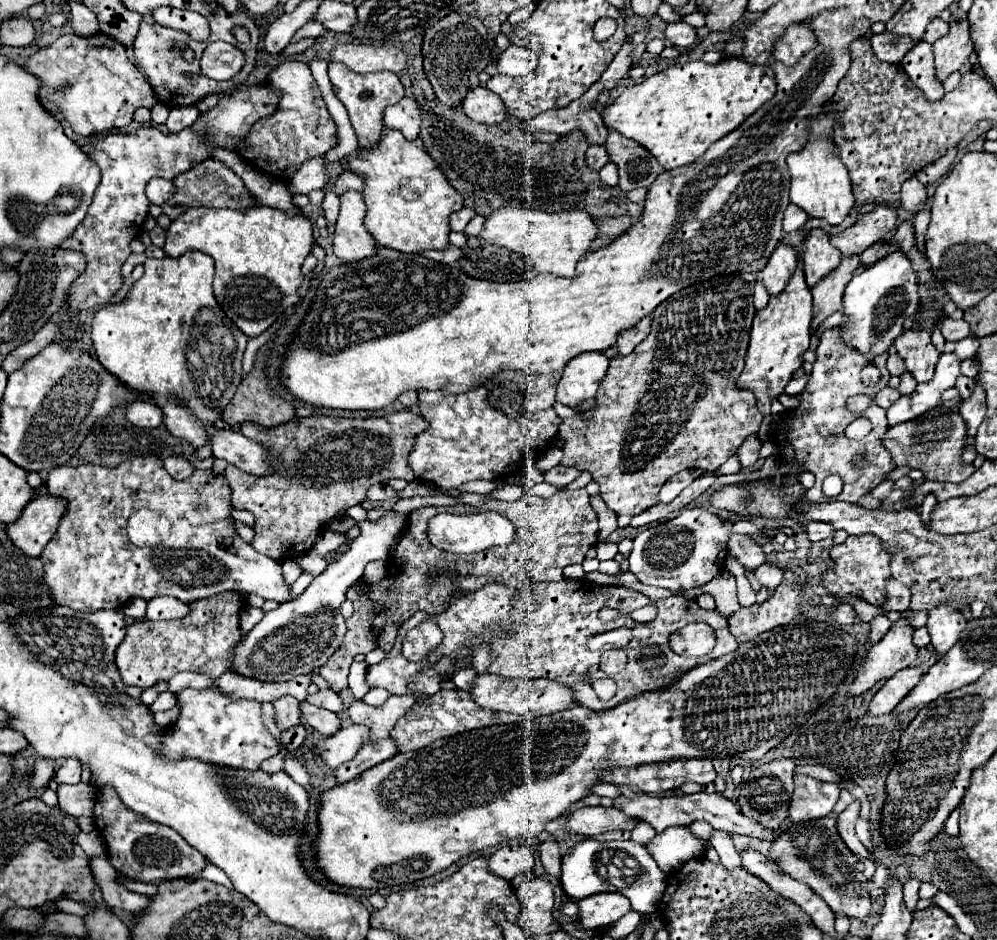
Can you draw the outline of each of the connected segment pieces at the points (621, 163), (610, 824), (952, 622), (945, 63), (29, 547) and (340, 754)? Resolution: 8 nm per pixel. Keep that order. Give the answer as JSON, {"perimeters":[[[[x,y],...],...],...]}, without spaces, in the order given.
{"perimeters":[[[[609,131],[607,137],[607,155],[609,161],[617,165],[619,169],[619,187],[623,191],[631,191],[637,187],[649,187],[657,175],[661,175],[665,169],[643,149],[639,143],[625,139],[623,135]]],[[[583,807],[567,817],[567,827],[577,835],[599,835],[607,831],[633,831],[639,823],[637,817],[629,817],[615,807]]],[[[939,605],[929,611],[927,631],[931,635],[931,645],[939,655],[945,655],[955,645],[963,627],[965,617],[951,605]]],[[[963,9],[953,11],[949,19],[949,33],[933,43],[937,79],[943,81],[947,75],[957,71],[973,53],[973,41],[969,35],[969,19]]],[[[55,495],[35,497],[21,513],[21,517],[9,525],[7,533],[11,541],[23,553],[31,557],[39,557],[43,547],[53,539],[59,521],[67,513],[67,503]]],[[[347,725],[339,729],[335,735],[319,741],[313,747],[313,753],[321,761],[325,761],[331,769],[337,769],[341,763],[347,763],[355,757],[365,739],[367,739],[367,729],[359,725]]]]}

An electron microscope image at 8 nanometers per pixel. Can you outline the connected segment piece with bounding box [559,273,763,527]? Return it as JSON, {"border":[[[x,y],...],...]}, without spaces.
{"border":[[[753,273],[723,275],[695,283],[663,301],[653,313],[655,319],[649,337],[635,349],[635,353],[611,359],[609,371],[597,391],[599,407],[581,413],[589,419],[571,417],[561,421],[561,465],[589,471],[593,475],[601,499],[607,509],[617,515],[617,527],[627,527],[635,515],[655,507],[659,503],[659,489],[669,477],[691,467],[703,471],[719,469],[747,435],[759,431],[763,415],[755,405],[755,397],[735,389],[735,377],[743,371],[743,357],[755,315],[753,285]]]}

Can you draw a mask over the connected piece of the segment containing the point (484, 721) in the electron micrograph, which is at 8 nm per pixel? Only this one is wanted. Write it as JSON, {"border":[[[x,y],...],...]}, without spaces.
{"border":[[[441,689],[439,693],[431,695],[431,699],[427,703],[415,703],[415,707],[411,711],[407,711],[407,715],[403,715],[403,719],[397,721],[395,729],[391,731],[391,739],[395,739],[399,753],[407,753],[407,751],[417,751],[437,739],[459,735],[459,733],[465,733],[471,729],[503,725],[503,723],[517,723],[517,721],[519,721],[519,717],[511,715],[511,713],[495,713],[495,711],[479,709],[475,705],[475,701],[471,701],[467,691]]]}

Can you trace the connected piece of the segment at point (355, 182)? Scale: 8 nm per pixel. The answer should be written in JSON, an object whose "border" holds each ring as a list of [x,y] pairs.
{"border":[[[343,173],[343,175],[339,175],[337,177],[337,181],[335,181],[335,185],[331,187],[331,191],[333,193],[337,193],[337,195],[343,195],[345,191],[349,191],[349,189],[355,189],[355,191],[361,191],[363,189],[363,179],[355,179],[353,177],[353,173]]]}

